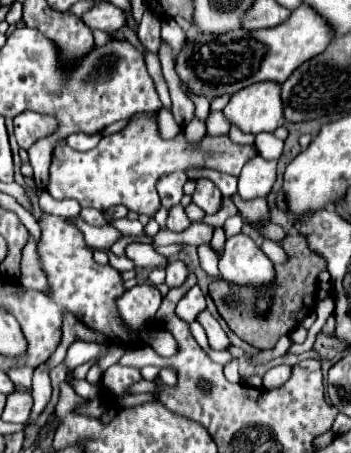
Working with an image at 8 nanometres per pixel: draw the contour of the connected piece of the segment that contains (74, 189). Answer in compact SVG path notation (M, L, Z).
M136 114L124 130L104 136L98 146L88 152L76 152L70 146L56 146L52 154L46 192L58 200L74 198L82 208L90 206L106 212L108 208L122 204L136 214L146 214L148 218L152 218L160 208L156 182L164 174L172 174L188 166L206 166L238 176L242 166L256 154L258 150L254 146L242 148L238 144L232 144L228 136L204 136L198 148L188 148L182 136L162 140L158 136L154 118L148 118L148 114Z

